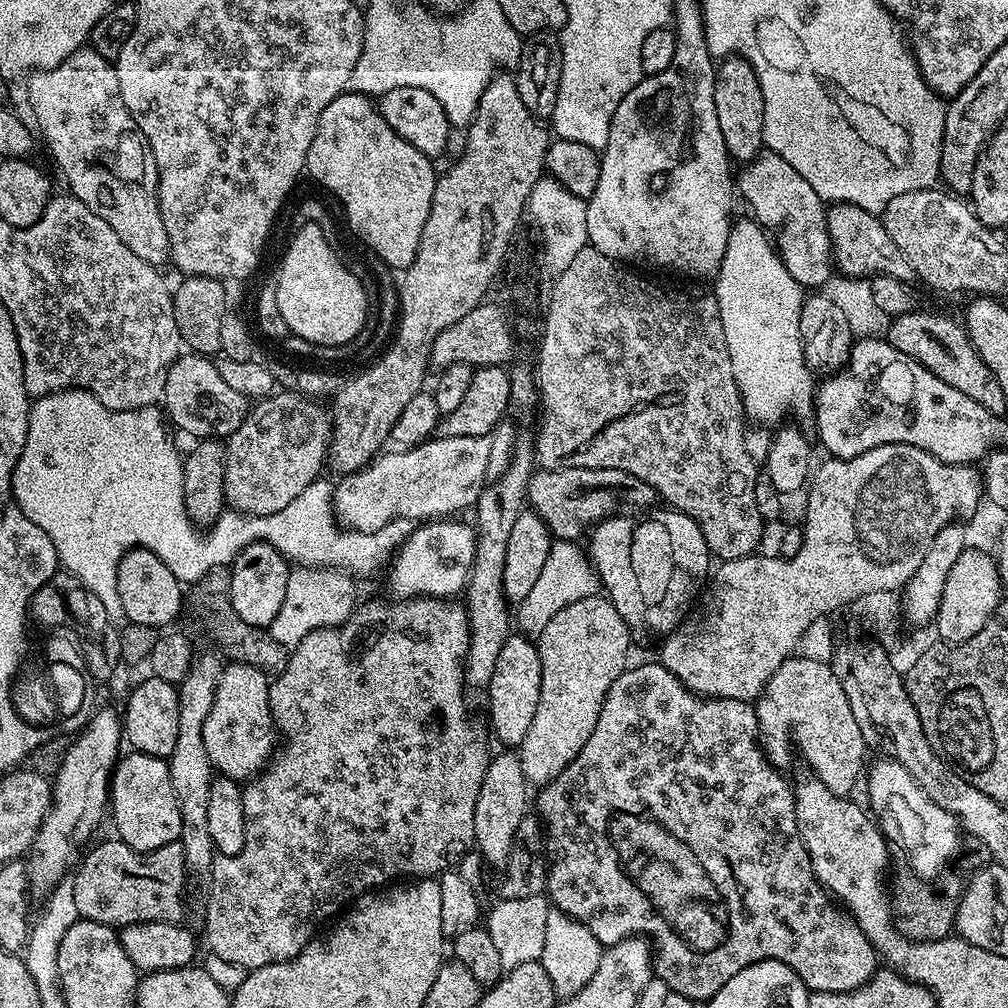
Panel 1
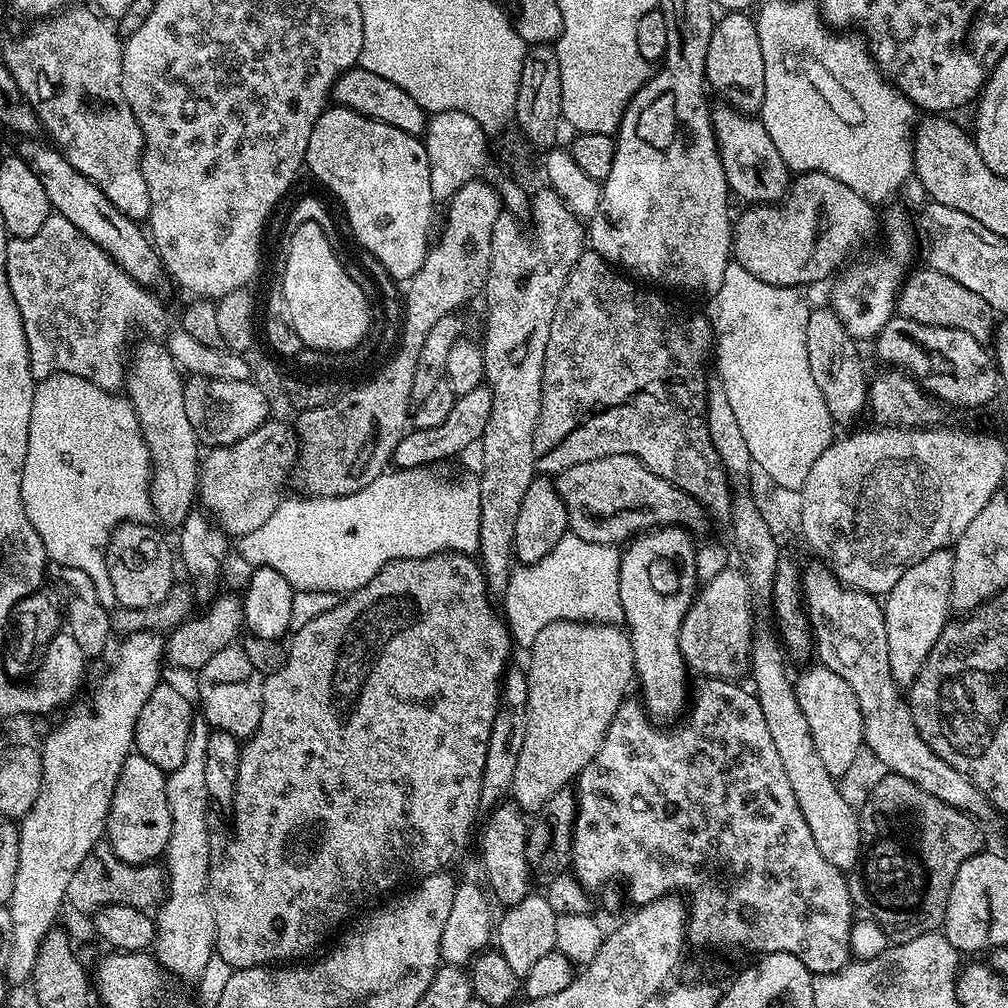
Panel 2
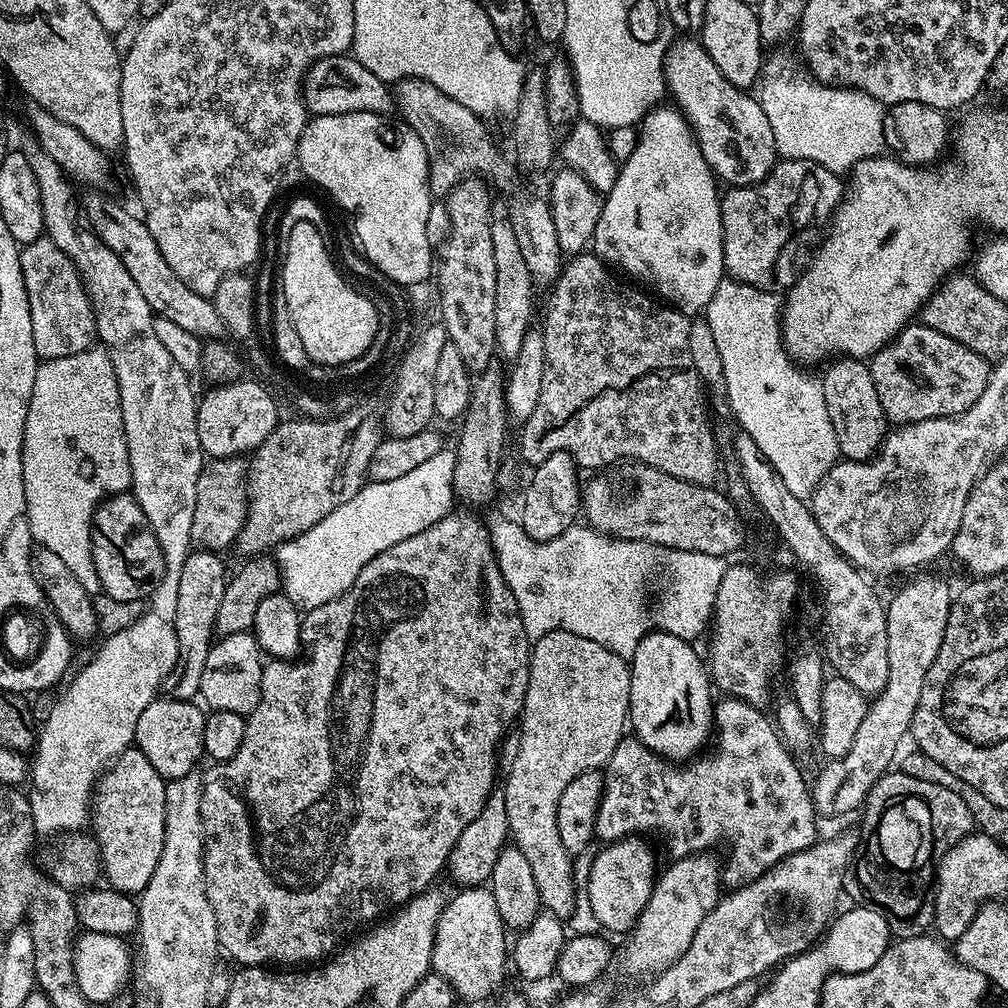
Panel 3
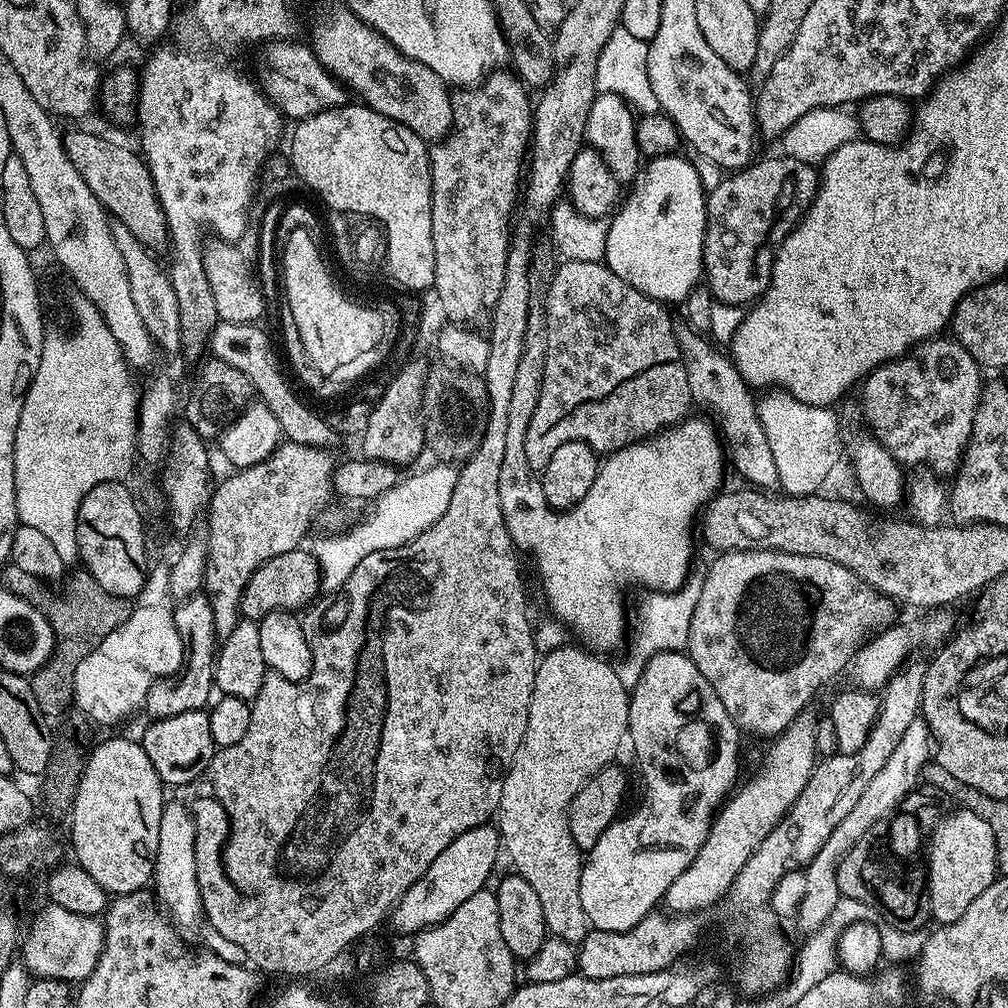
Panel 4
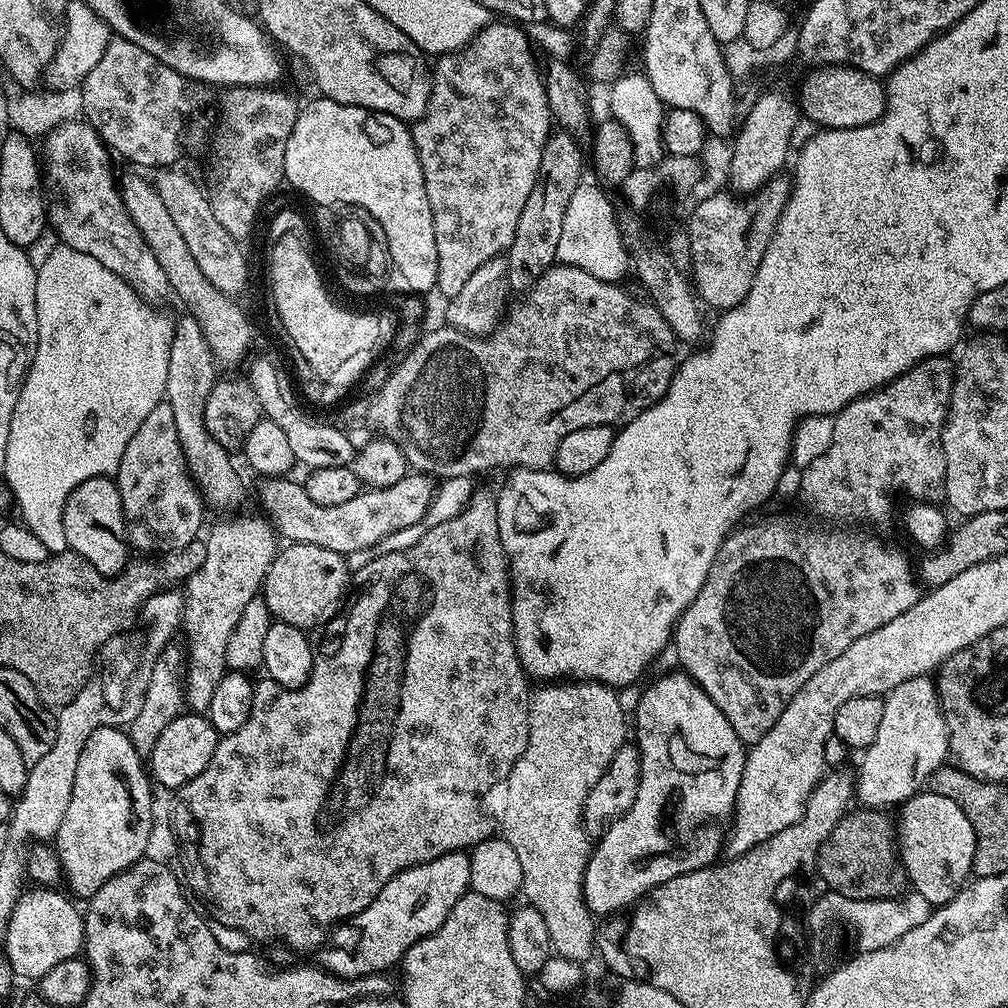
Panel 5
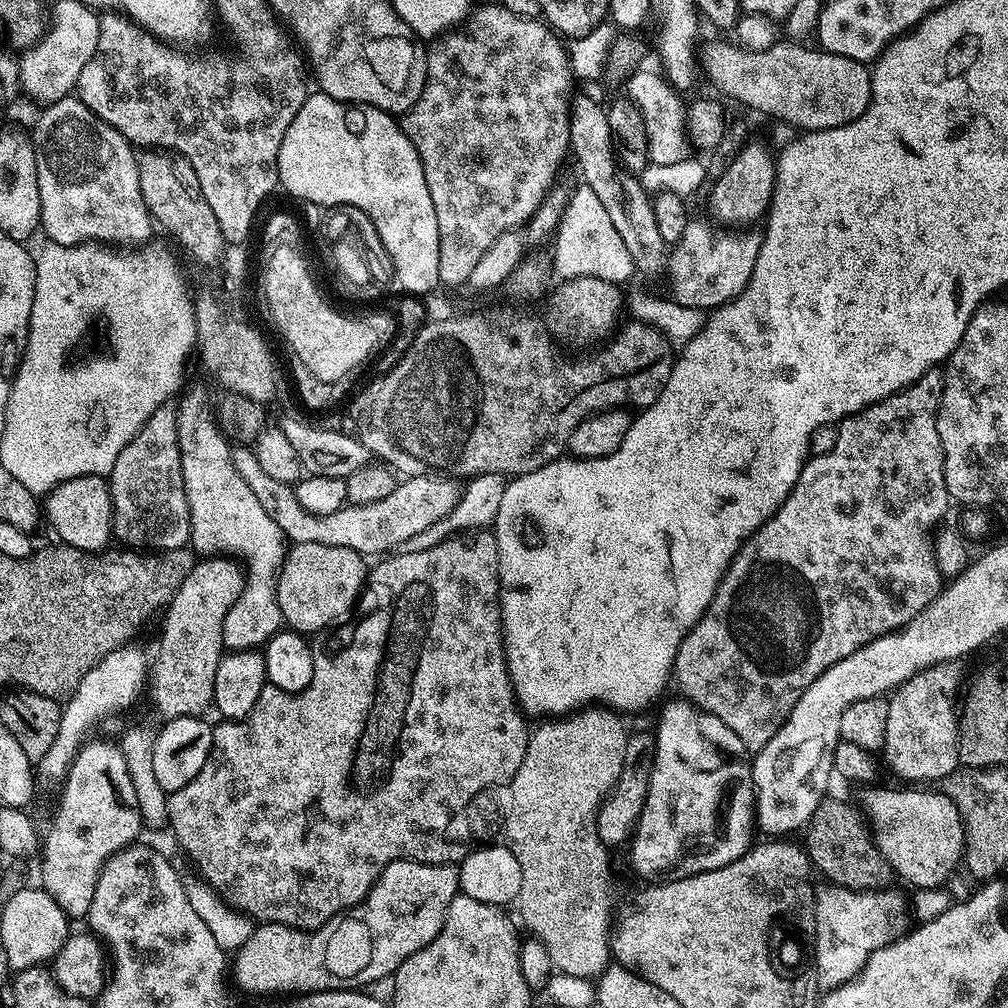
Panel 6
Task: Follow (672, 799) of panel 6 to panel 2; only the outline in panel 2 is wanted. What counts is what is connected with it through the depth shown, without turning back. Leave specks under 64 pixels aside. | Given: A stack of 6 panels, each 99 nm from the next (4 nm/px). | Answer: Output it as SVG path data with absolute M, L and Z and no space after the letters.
M653 528L627 541L620 553L618 593L624 611L622 620L632 643L639 695L648 715L656 722L679 717L690 696L690 669L680 653L680 627L698 591L698 548L691 539L683 528Z

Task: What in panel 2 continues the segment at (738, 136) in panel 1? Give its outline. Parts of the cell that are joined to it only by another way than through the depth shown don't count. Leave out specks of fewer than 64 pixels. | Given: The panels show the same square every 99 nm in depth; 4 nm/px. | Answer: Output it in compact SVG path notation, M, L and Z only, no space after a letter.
M729 11L712 26L710 50L706 50L704 78L713 93L720 92L725 105L745 114L756 114L766 98L766 66L762 62L762 42L758 38L756 21L743 11Z

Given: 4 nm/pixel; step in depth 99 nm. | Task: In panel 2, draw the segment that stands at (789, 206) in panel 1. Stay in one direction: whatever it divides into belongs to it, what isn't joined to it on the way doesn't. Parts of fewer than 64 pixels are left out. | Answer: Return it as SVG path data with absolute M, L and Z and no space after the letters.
M713 107L712 129L716 135L718 154L722 158L722 170L733 197L741 196L752 204L770 204L784 199L790 183L790 170L774 146L774 138L766 130L763 119L753 118L736 108Z

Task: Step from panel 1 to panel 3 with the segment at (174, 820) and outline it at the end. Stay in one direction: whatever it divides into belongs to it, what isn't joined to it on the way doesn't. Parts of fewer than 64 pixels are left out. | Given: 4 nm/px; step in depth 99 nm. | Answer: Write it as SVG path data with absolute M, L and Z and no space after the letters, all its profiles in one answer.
M135 746L127 748L116 760L113 760L104 775L96 782L90 809L90 832L100 853L103 879L119 892L129 894L143 892L154 874L154 866L158 866L158 858L162 858L162 842L166 830L165 783L164 777L158 774L158 770L150 766L146 754L142 754Z

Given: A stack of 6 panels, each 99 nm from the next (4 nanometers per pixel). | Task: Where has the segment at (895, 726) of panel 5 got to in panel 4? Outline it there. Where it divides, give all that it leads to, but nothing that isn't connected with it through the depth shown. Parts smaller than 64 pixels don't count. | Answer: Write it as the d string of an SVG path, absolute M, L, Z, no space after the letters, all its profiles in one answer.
M917 718L908 727L908 732L900 738L898 746L894 746L893 753L890 754L890 758L886 758L882 770L878 770L878 774L874 774L874 778L870 778L870 786L866 786L866 791L862 794L862 798L858 798L854 810L850 810L850 814L846 814L846 818L842 818L842 822L838 822L838 826L834 826L834 834L830 834L830 838L826 838L826 846L822 846L822 850L818 850L815 858L808 863L807 869L803 873L803 876L805 875L804 897L801 898L800 909L796 912L796 924L801 928L802 933L814 932L826 922L830 912L834 910L835 903L841 898L840 887L836 881L840 863L844 861L848 851L860 841L862 834L866 834L866 830L870 830L870 826L874 826L877 820L884 819L909 792L917 787L920 772L924 769L925 764L929 763L929 760L928 725L924 723L923 719Z

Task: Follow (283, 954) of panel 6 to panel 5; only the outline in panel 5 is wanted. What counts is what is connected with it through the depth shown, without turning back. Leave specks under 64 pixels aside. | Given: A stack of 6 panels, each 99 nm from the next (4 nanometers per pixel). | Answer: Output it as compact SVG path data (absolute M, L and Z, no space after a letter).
M461 850L442 854L430 862L416 864L391 876L366 910L351 917L350 922L341 923L331 933L328 953L322 960L323 967L344 980L388 972L395 964L397 967L410 946L434 934L442 922L446 922L450 910L454 910L456 903L469 891L470 870L471 855Z

